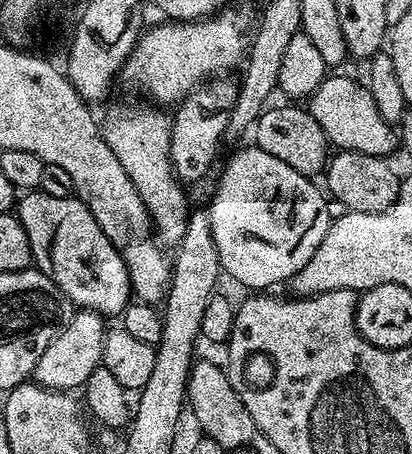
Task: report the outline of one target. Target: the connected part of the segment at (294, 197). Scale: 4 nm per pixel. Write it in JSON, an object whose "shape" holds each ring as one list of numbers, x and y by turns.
{"shape":[[249,146,234,153,220,172,212,205,206,208,221,269,227,275,229,272,238,283,252,288,248,290,272,290,283,280,284,283,291,281,292,276,310,262,314,250,322,246,330,223,325,193,316,183,315,179,294,170,294,166,282,162,282,158,274,158,274,154,266,154,261,148]]}

